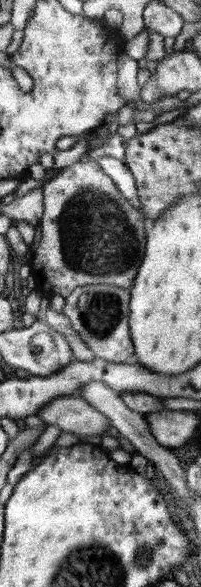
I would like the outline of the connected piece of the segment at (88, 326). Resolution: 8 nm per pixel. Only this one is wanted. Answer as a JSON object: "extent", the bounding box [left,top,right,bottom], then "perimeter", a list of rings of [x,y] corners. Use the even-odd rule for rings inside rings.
{"extent":[63,284,134,362],"perimeter":[[[89,284],[75,288],[66,298],[63,313],[70,319],[75,332],[94,351],[95,358],[126,362],[134,358],[134,346],[129,328],[130,290],[115,285]]]}

